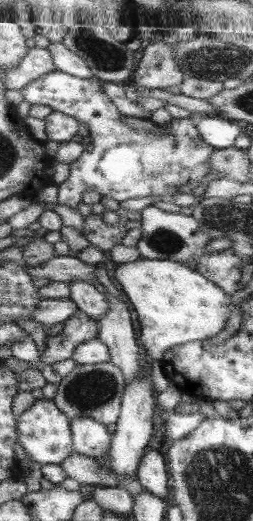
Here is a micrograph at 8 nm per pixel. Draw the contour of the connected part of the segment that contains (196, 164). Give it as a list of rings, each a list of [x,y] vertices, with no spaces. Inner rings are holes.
[[[56,69],[20,90],[23,99],[31,106],[48,105],[52,111],[66,113],[81,123],[85,123],[92,137],[81,158],[69,164],[69,177],[58,186],[57,202],[59,204],[76,209],[84,198],[84,193],[89,190],[98,191],[101,195],[118,202],[134,197],[149,197],[149,195],[159,196],[160,201],[168,202],[171,201],[173,193],[181,189],[183,185],[191,181],[199,181],[210,173],[208,160],[216,149],[202,139],[196,124],[197,120],[175,118],[164,125],[156,125],[156,129],[133,129],[124,121],[124,116],[102,89],[101,79],[97,77],[90,80],[81,79]]]

